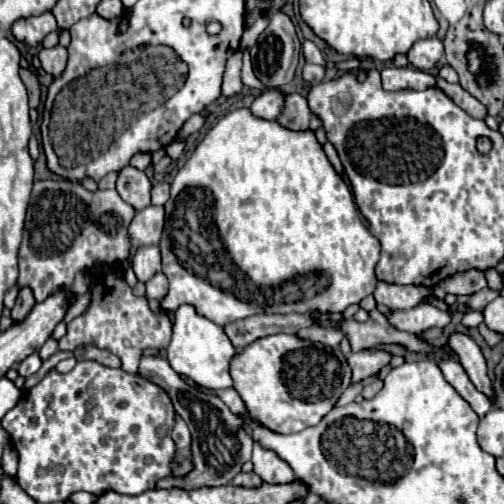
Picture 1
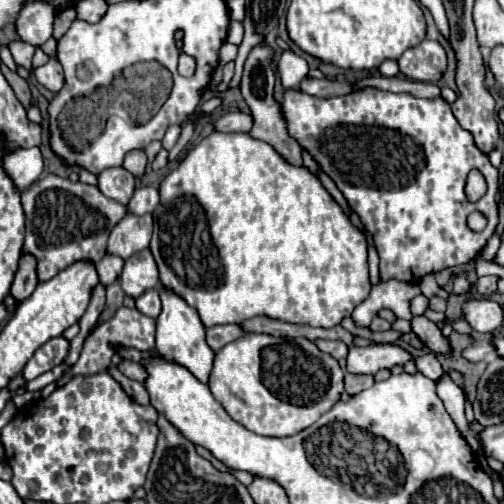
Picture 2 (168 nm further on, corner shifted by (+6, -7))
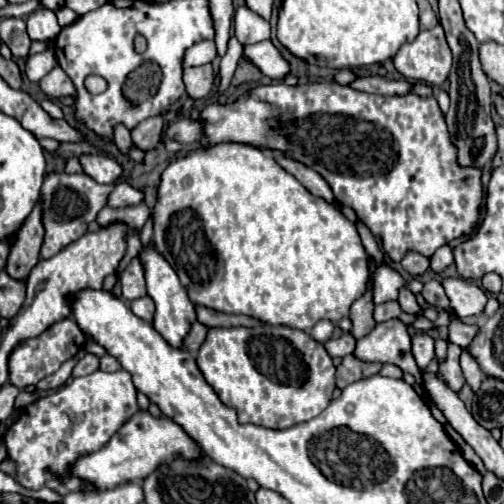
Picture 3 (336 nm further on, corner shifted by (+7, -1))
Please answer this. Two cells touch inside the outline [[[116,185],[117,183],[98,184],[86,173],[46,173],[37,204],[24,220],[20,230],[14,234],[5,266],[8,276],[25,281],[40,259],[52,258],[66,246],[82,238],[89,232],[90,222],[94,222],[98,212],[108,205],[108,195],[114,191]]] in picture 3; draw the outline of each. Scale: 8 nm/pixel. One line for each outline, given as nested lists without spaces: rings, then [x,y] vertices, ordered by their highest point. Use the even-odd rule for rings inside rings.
[[[63,172],[46,173],[37,203],[41,204],[41,222],[44,238],[41,247],[41,259],[52,258],[66,246],[82,238],[88,231],[90,222],[94,222],[98,212],[108,205],[108,195],[114,191],[117,183],[98,184],[86,173],[70,174]]]
[[[37,203],[26,217],[20,230],[14,234],[5,271],[10,278],[25,281],[32,268],[41,259],[40,252],[44,238],[41,222],[41,204]]]

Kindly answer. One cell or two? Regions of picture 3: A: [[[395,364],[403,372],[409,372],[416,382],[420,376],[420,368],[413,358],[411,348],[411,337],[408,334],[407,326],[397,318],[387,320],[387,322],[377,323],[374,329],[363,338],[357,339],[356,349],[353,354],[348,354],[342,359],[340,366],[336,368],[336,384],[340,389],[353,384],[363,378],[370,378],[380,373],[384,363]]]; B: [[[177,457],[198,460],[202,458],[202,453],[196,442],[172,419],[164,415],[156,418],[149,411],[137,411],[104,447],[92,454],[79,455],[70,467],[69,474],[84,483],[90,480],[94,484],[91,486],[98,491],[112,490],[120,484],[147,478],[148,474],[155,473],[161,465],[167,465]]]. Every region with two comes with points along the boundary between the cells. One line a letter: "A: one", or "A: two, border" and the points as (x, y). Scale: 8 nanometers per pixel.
A: two, border (353, 354), (362, 361), (378, 362), (382, 365)
B: one

